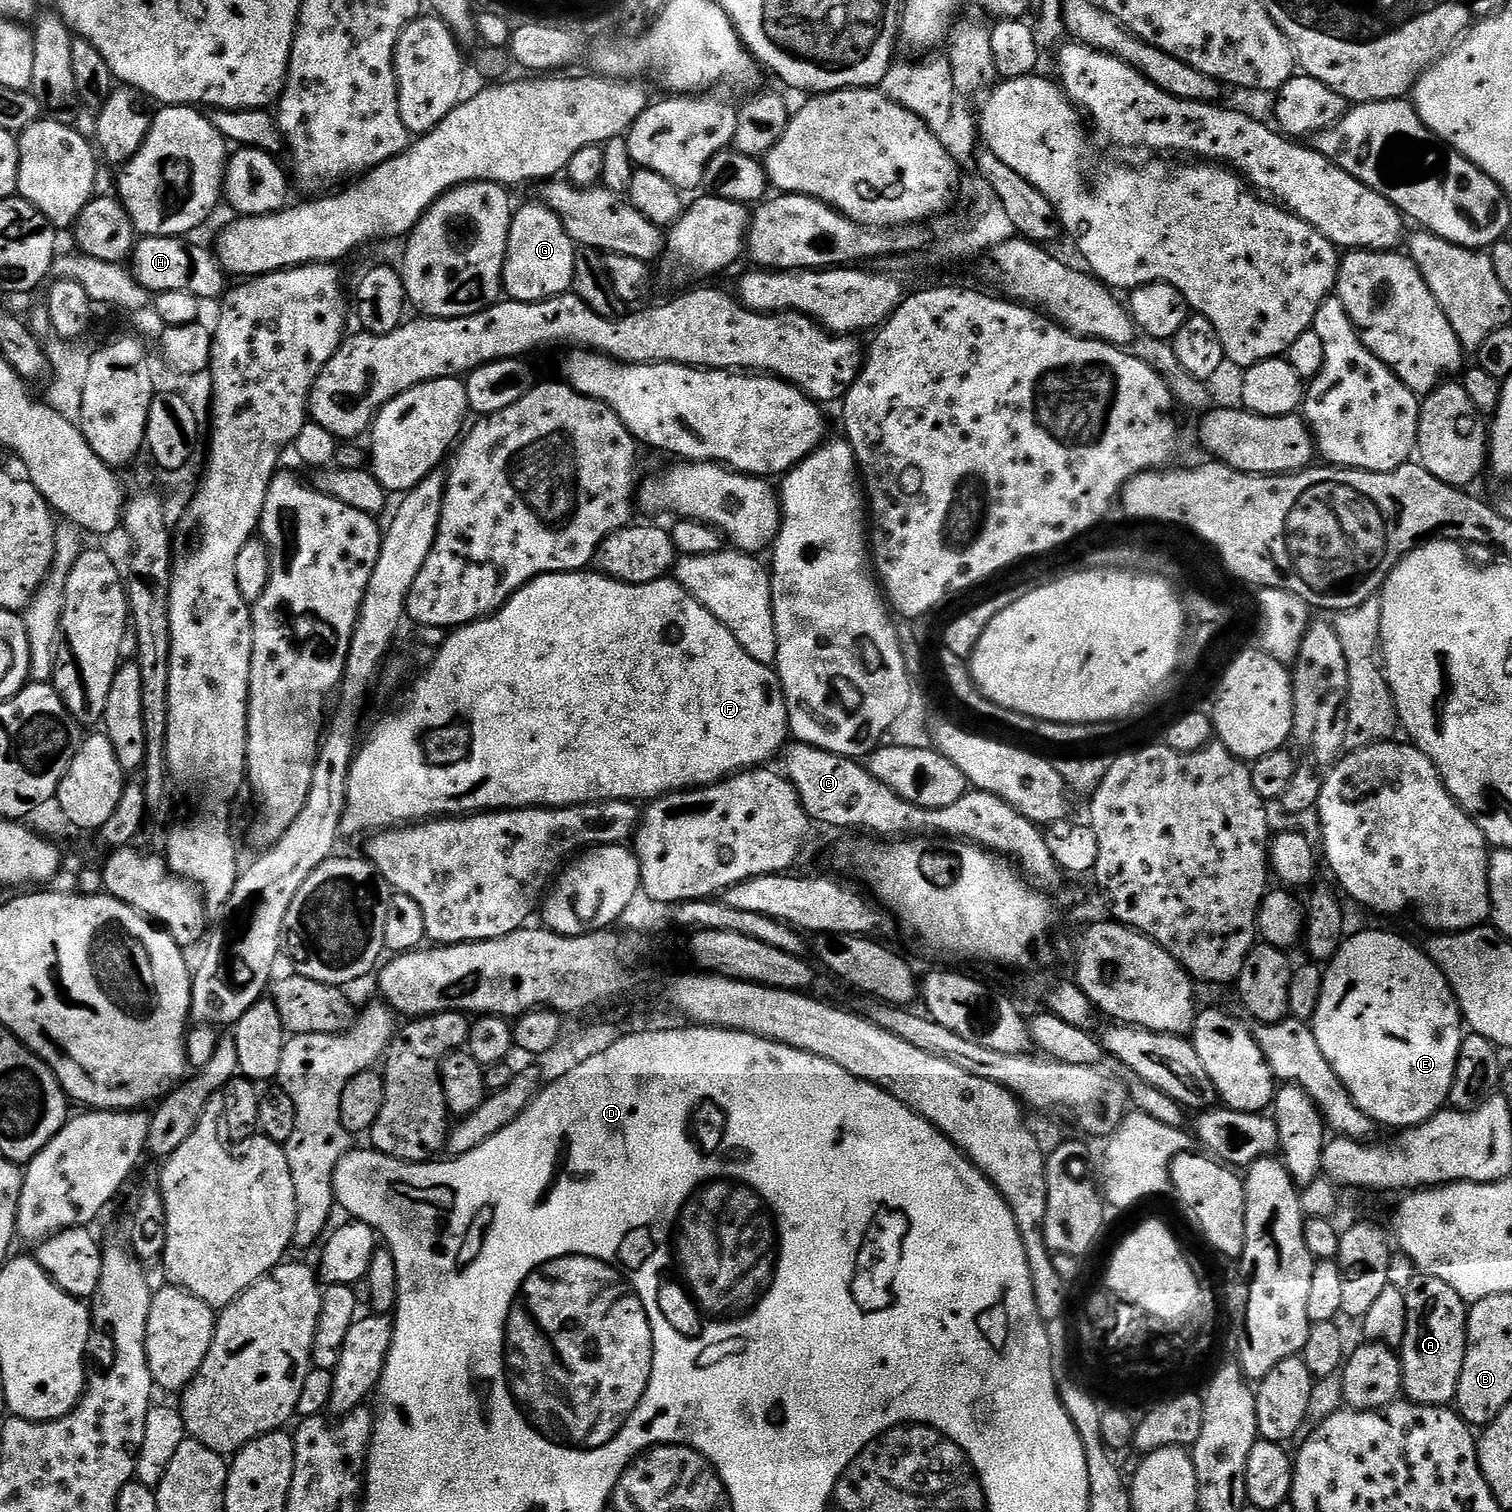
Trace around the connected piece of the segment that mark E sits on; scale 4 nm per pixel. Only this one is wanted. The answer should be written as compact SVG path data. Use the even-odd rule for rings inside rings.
M1363 930L1355 935L1349 935L1341 943L1336 955L1332 957L1323 973L1321 996L1318 998L1317 1010L1310 1023L1314 1038L1318 1038L1318 1046L1326 1058L1326 1062L1330 1062L1334 1074L1338 1074L1338 1078L1346 1086L1346 1090L1352 1095L1352 1101L1356 1107L1362 1109L1370 1119L1376 1121L1377 1125L1384 1127L1385 1124L1388 1128L1396 1128L1395 1130L1412 1128L1416 1124L1429 1120L1434 1113L1441 1111L1449 1103L1454 1074L1456 1073L1456 1063L1460 1057L1460 1043L1464 1041L1466 1035L1465 1029L1462 1027L1460 1006L1457 1004L1456 996L1440 967L1430 959L1427 951L1420 949L1419 952L1410 941L1403 940L1402 937L1395 936L1392 932Z

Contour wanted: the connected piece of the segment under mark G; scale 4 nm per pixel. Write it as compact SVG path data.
M543 202L524 204L521 208L519 205L512 214L504 263L503 291L511 299L522 302L538 302L560 296L572 288L577 259L577 245L573 244L558 214L550 211Z

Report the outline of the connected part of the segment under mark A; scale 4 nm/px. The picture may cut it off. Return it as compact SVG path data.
M1417 1274L1404 1291L1408 1321L1400 1369L1404 1371L1402 1392L1414 1404L1448 1406L1456 1399L1458 1378L1468 1349L1468 1310L1465 1304L1442 1278Z

